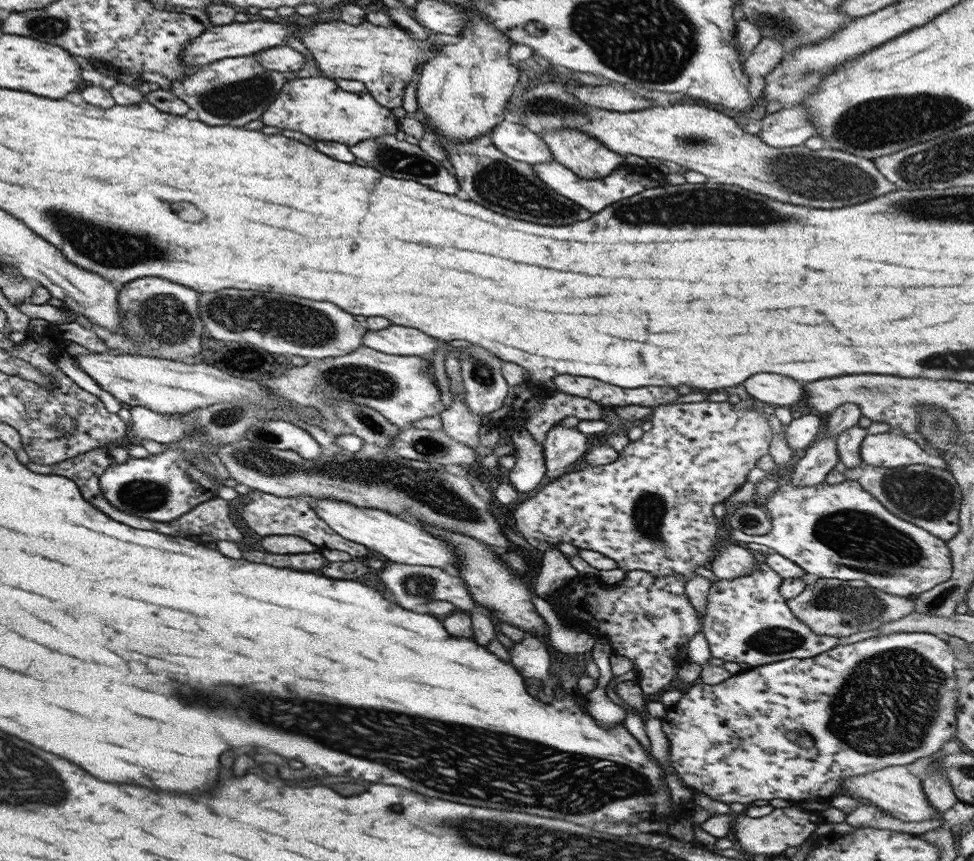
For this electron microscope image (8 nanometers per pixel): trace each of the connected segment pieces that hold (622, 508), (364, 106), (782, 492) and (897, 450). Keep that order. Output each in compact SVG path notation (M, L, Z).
M703 400L693 403L667 403L657 405L648 409L651 411L651 429L643 432L641 436L629 441L628 444L618 453L618 458L611 464L602 466L590 466L579 471L573 471L561 476L558 480L552 481L535 492L528 500L523 501L513 510L513 520L515 520L516 532L525 539L537 551L545 552L549 546L556 546L559 542L569 542L575 548L585 548L599 552L607 558L615 561L616 567L623 572L643 570L653 574L655 578L661 576L671 576L671 574L681 574L685 579L693 577L695 568L699 566L709 567L711 560L719 554L719 539L716 518L711 510L714 504L723 502L728 496L737 491L746 481L747 473L755 468L755 463L761 456L768 454L769 443L772 433L768 420L763 413L740 409L733 410L733 404L727 401L711 402Z
M316 76L285 80L281 91L262 113L265 126L301 132L313 140L333 140L351 146L359 140L379 138L397 132L398 119L389 109L380 106L365 90L361 93L346 92L332 79Z
M846 479L843 483L833 485L823 482L818 486L807 487L793 487L788 482L767 496L763 510L770 517L769 532L751 536L732 528L726 531L729 538L740 545L755 543L771 548L773 553L780 554L802 568L809 578L865 581L880 592L909 599L933 589L951 576L951 554L945 541L931 536L919 526L892 516L853 480Z
M895 430L880 434L866 434L860 444L860 460L871 467L904 468L921 464L948 471L941 457L925 453L911 439Z

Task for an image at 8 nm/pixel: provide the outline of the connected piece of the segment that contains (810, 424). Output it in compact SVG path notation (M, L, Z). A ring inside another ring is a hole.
M809 413L792 419L786 424L785 440L795 458L816 438L823 426L822 422L821 417Z

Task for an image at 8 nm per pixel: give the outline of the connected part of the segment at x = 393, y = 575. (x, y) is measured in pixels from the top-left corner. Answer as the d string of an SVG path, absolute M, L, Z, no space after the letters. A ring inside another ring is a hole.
M388 561L381 568L379 578L385 584L385 588L393 594L395 602L401 608L407 608L407 610L411 610L415 606L423 606L423 604L427 604L431 600L450 602L458 611L467 611L475 605L475 602L469 596L469 592L465 590L465 586L460 582L461 578L451 576L434 566L399 564Z

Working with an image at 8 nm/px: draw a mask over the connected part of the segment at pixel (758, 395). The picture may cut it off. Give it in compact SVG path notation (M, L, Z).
M755 374L743 382L745 392L757 405L787 406L801 398L800 381L779 374Z

